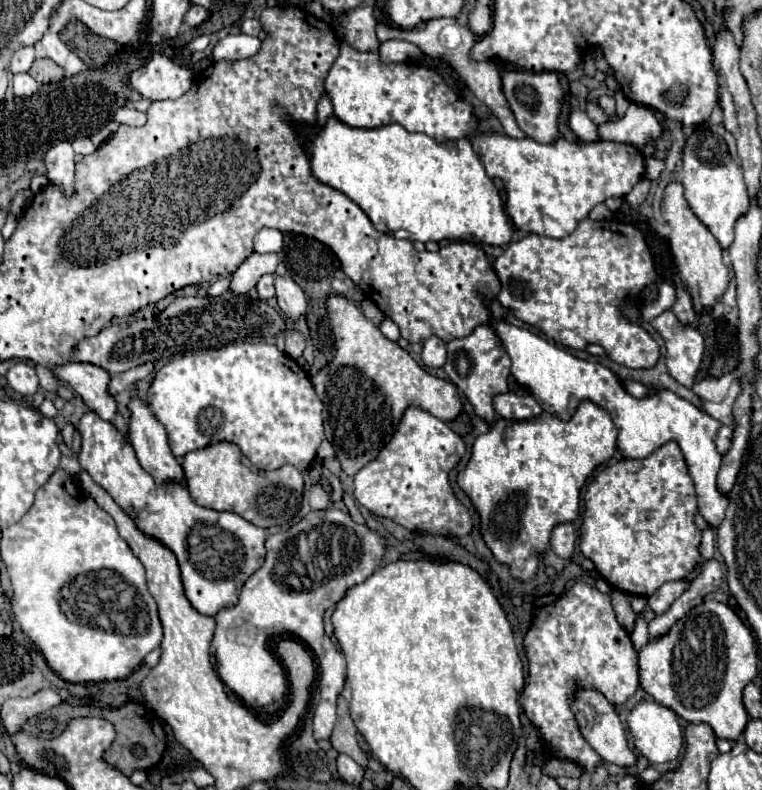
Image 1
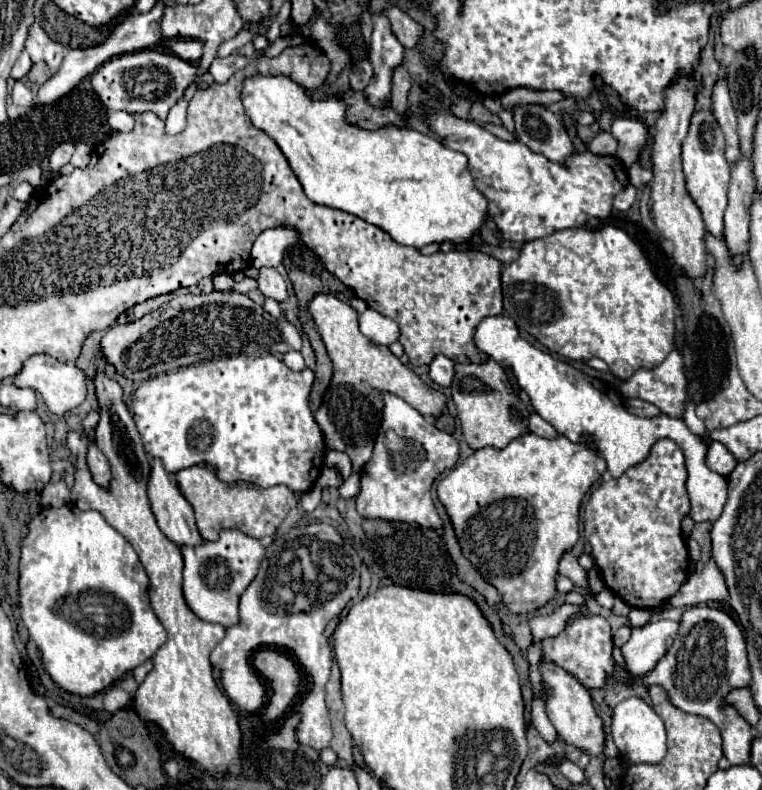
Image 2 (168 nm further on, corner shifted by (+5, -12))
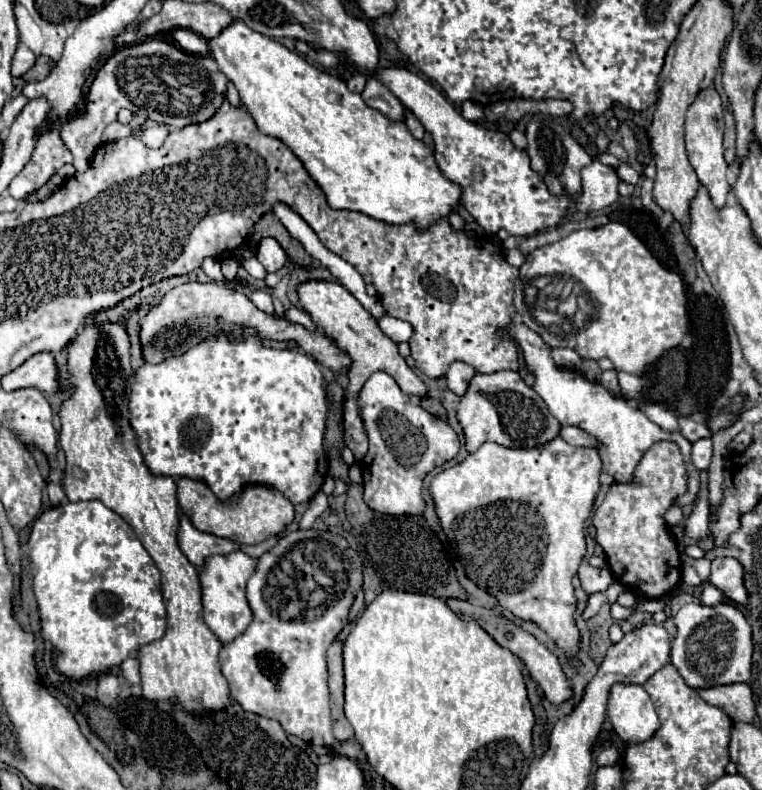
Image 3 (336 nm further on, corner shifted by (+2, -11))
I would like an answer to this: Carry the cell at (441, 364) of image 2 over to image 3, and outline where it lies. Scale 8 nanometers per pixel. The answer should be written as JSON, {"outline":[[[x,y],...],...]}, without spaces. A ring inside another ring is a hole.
{"outline":[[[460,361],[452,363],[450,369],[448,369],[448,373],[446,373],[448,389],[462,397],[462,395],[466,393],[466,387],[468,387],[470,379],[472,379],[474,375],[476,375],[474,367],[470,367],[470,365],[466,365],[466,363],[460,363]]]}

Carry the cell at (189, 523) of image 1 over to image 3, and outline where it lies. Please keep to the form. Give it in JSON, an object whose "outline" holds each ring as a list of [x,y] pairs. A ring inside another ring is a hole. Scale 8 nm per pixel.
{"outline":[[[234,551],[230,555],[214,555],[206,559],[204,569],[200,571],[202,583],[202,605],[204,605],[204,621],[214,631],[220,643],[232,643],[252,621],[252,609],[246,601],[246,581],[254,573],[256,561],[242,551]]]}

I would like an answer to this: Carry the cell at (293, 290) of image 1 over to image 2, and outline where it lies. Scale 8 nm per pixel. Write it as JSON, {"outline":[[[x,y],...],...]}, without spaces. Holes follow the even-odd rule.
{"outline":[[[261,268],[259,290],[263,292],[263,296],[269,296],[269,298],[277,300],[279,304],[289,298],[287,282],[285,282],[285,278],[275,268]]]}

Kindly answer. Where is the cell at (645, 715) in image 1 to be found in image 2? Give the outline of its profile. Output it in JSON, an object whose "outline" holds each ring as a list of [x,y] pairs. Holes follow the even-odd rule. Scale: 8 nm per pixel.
{"outline":[[[627,698],[615,706],[611,736],[625,764],[659,764],[659,760],[663,760],[663,756],[667,754],[667,736],[663,720],[641,698]]]}

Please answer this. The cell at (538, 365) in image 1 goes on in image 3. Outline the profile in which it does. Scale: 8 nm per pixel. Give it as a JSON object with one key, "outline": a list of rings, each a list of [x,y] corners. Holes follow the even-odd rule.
{"outline":[[[512,323],[506,331],[520,345],[520,349],[524,351],[524,359],[526,359],[528,369],[536,375],[534,391],[546,401],[550,413],[562,425],[576,425],[576,427],[588,431],[590,435],[594,435],[602,443],[600,449],[598,449],[598,453],[602,457],[602,467],[604,467],[604,471],[608,471],[614,477],[616,483],[632,483],[634,481],[636,465],[640,463],[644,453],[654,445],[654,441],[674,441],[680,447],[680,451],[682,451],[682,457],[684,457],[684,463],[686,463],[686,471],[688,471],[688,485],[690,485],[690,489],[684,495],[674,499],[674,505],[684,507],[684,505],[692,505],[694,503],[692,497],[696,497],[698,483],[700,483],[700,477],[698,477],[700,473],[698,473],[698,469],[690,461],[690,447],[692,447],[692,443],[686,441],[682,437],[682,433],[664,433],[636,405],[632,407],[626,399],[610,395],[600,383],[588,381],[578,371],[574,373],[574,371],[566,371],[566,369],[556,367],[556,363],[550,359],[548,345],[542,341],[542,337],[538,333],[534,333],[526,325]]]}

